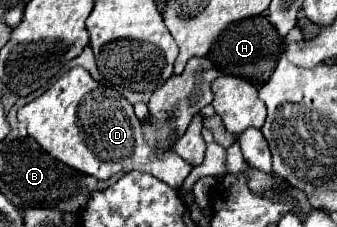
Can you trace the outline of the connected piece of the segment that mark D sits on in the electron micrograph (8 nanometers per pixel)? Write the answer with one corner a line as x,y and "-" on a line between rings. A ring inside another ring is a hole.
84,68
68,70
42,96
22,106
18,110
18,120
26,122
28,136
32,136
50,156
98,180
138,170
160,178
172,188
180,188
192,170
192,166
186,164
176,152
166,154
166,158
154,158
154,154
150,154
150,146
146,146
142,138
140,120
134,110
130,114
130,102
114,88
98,84

